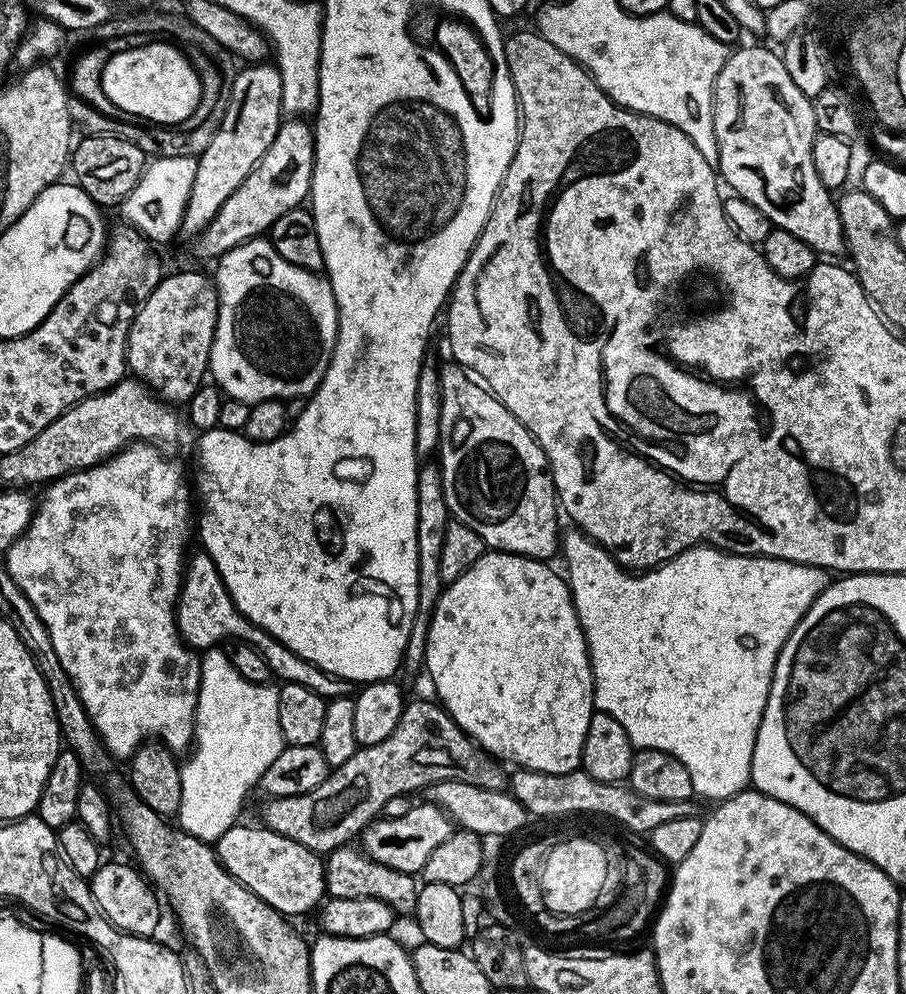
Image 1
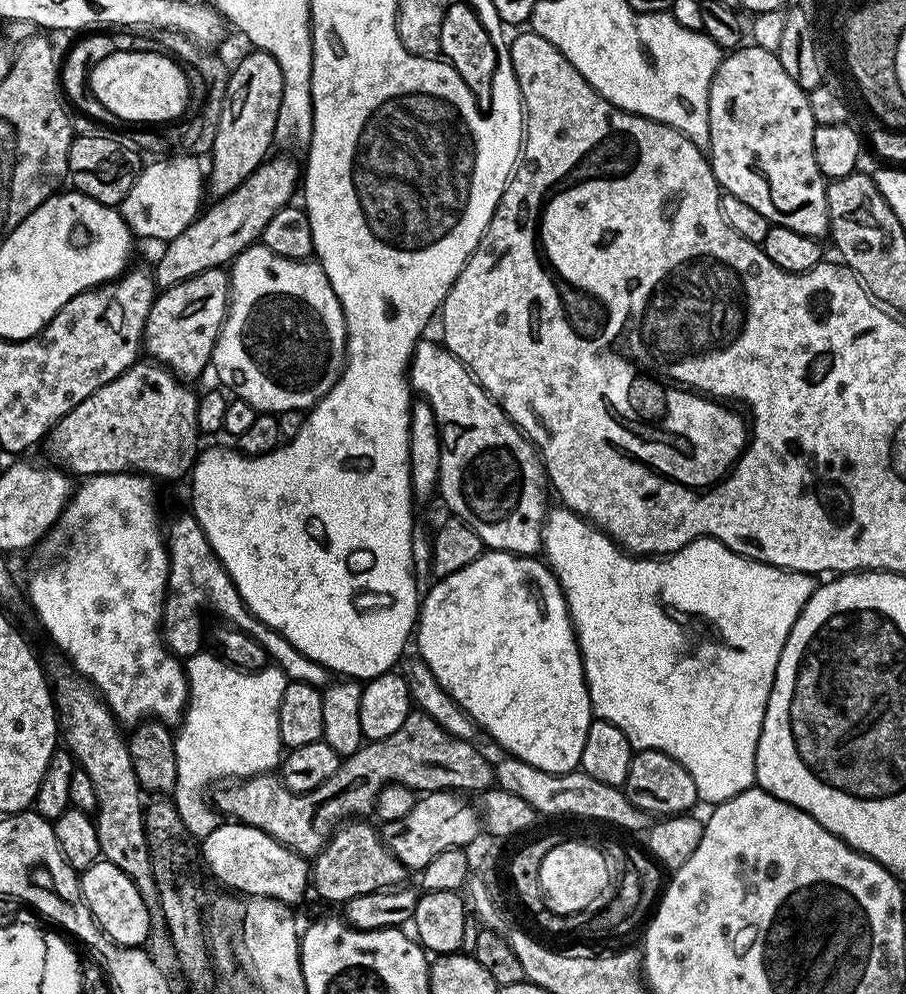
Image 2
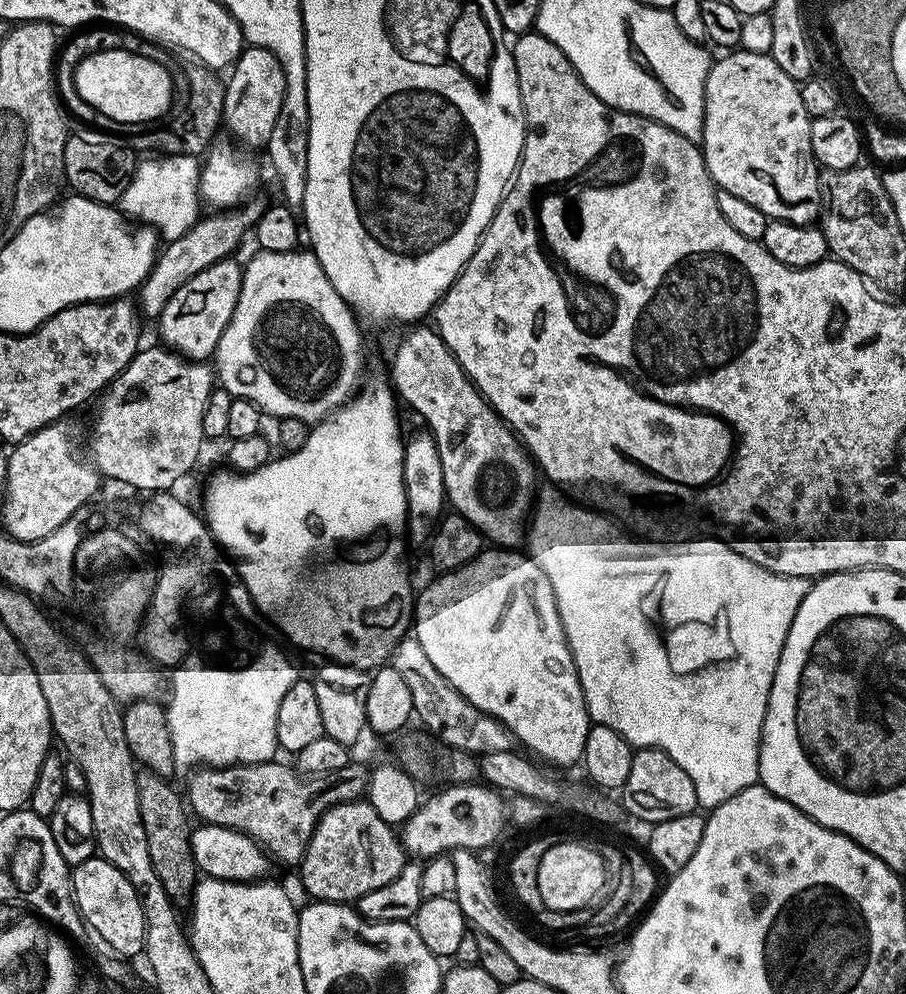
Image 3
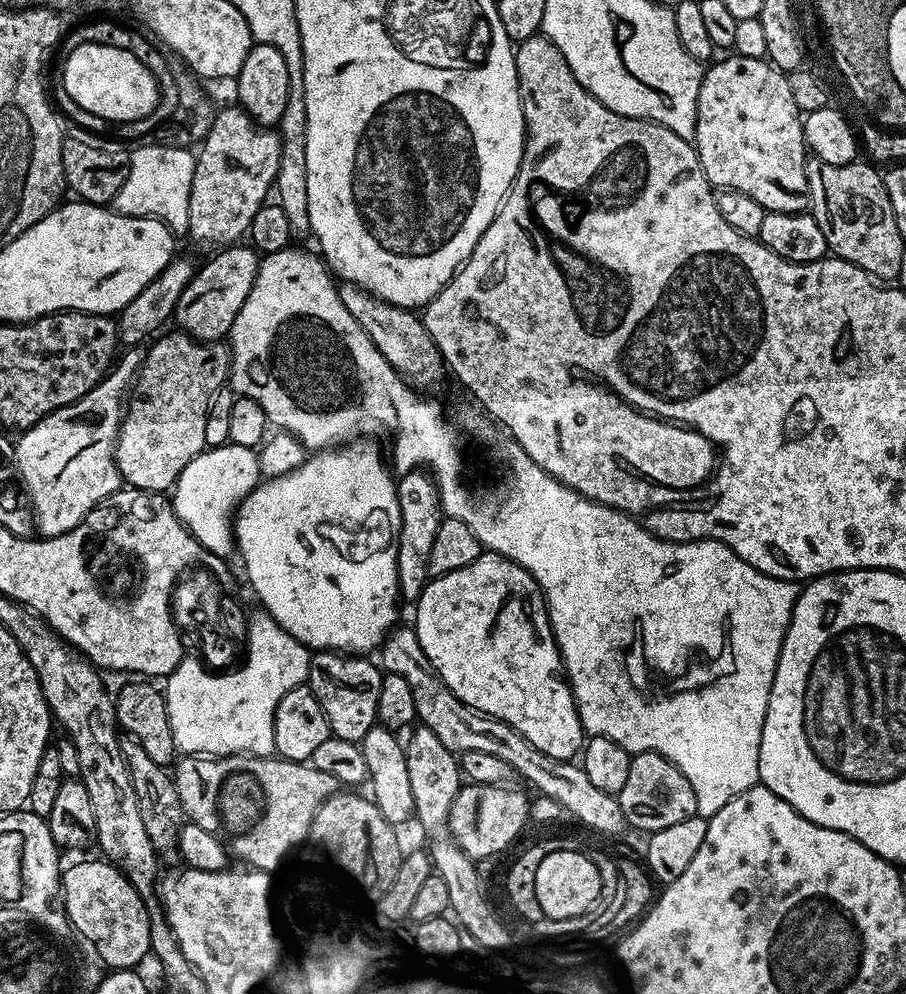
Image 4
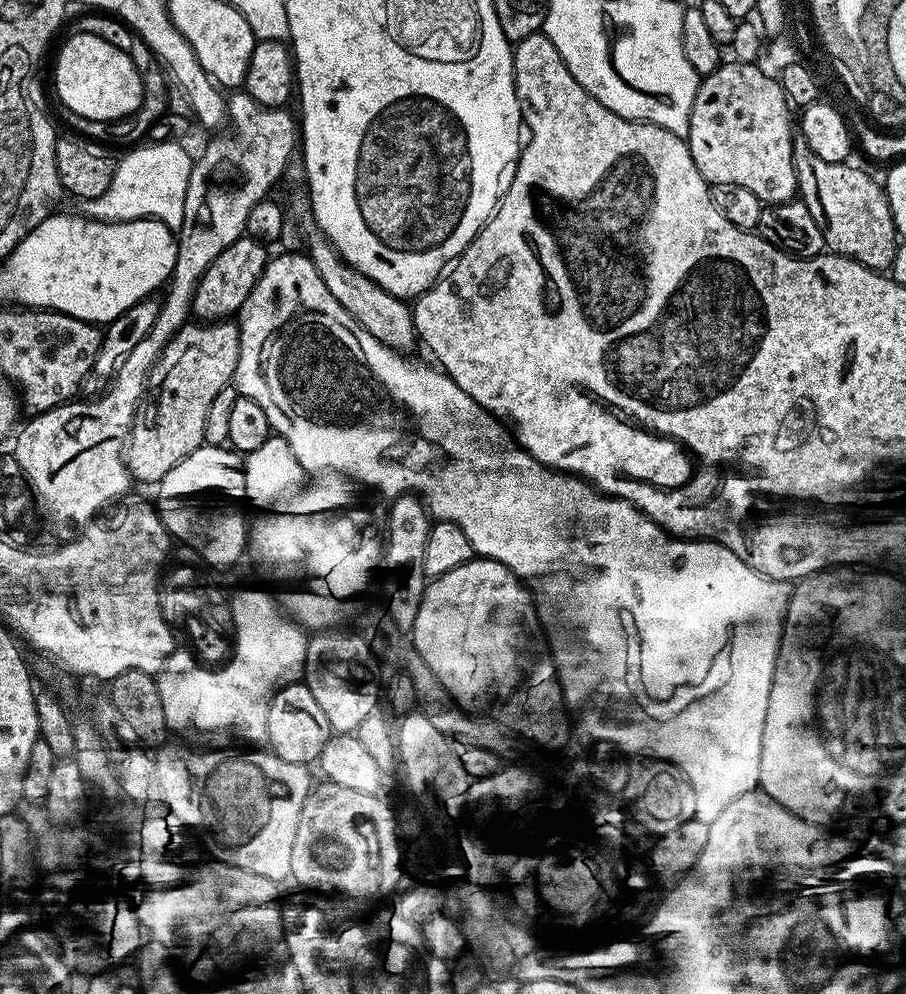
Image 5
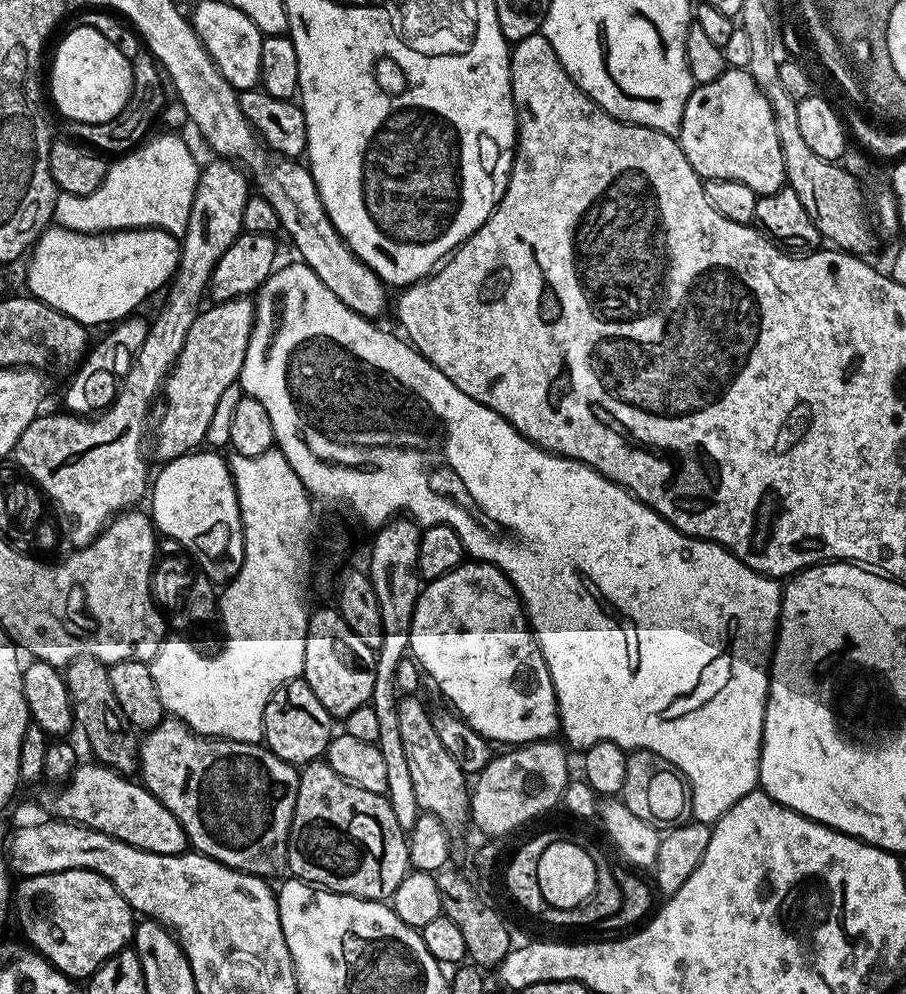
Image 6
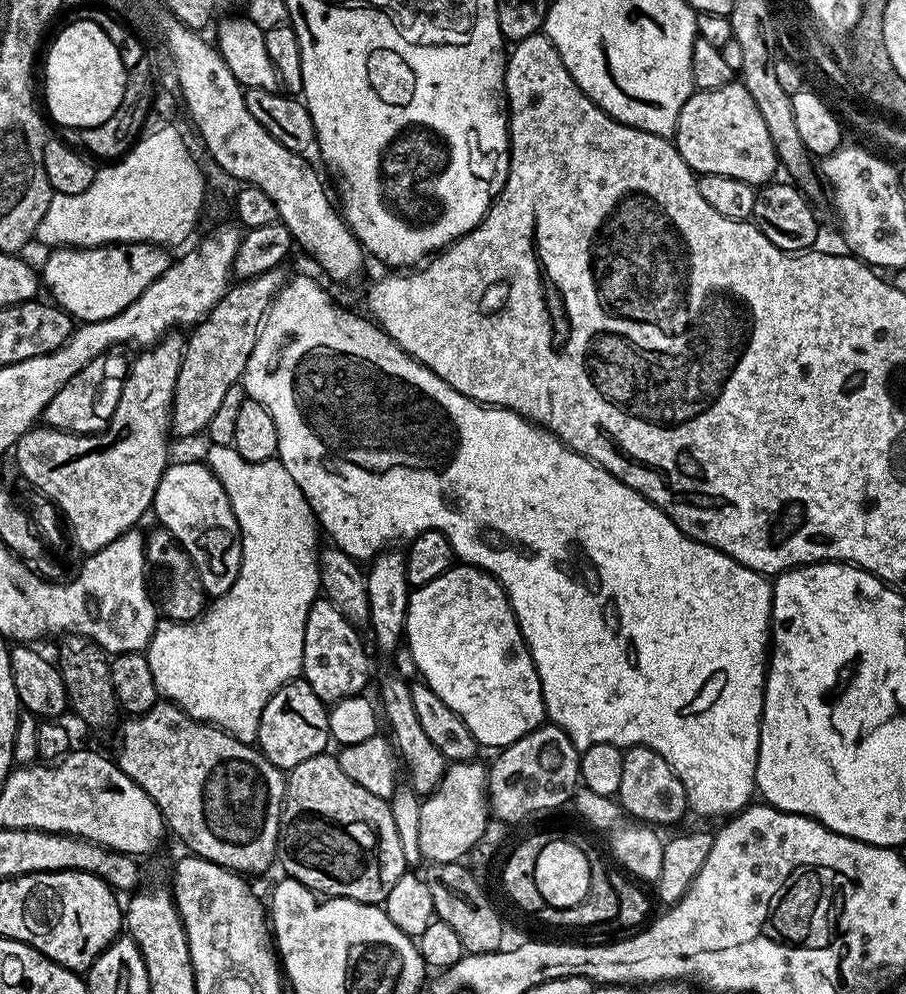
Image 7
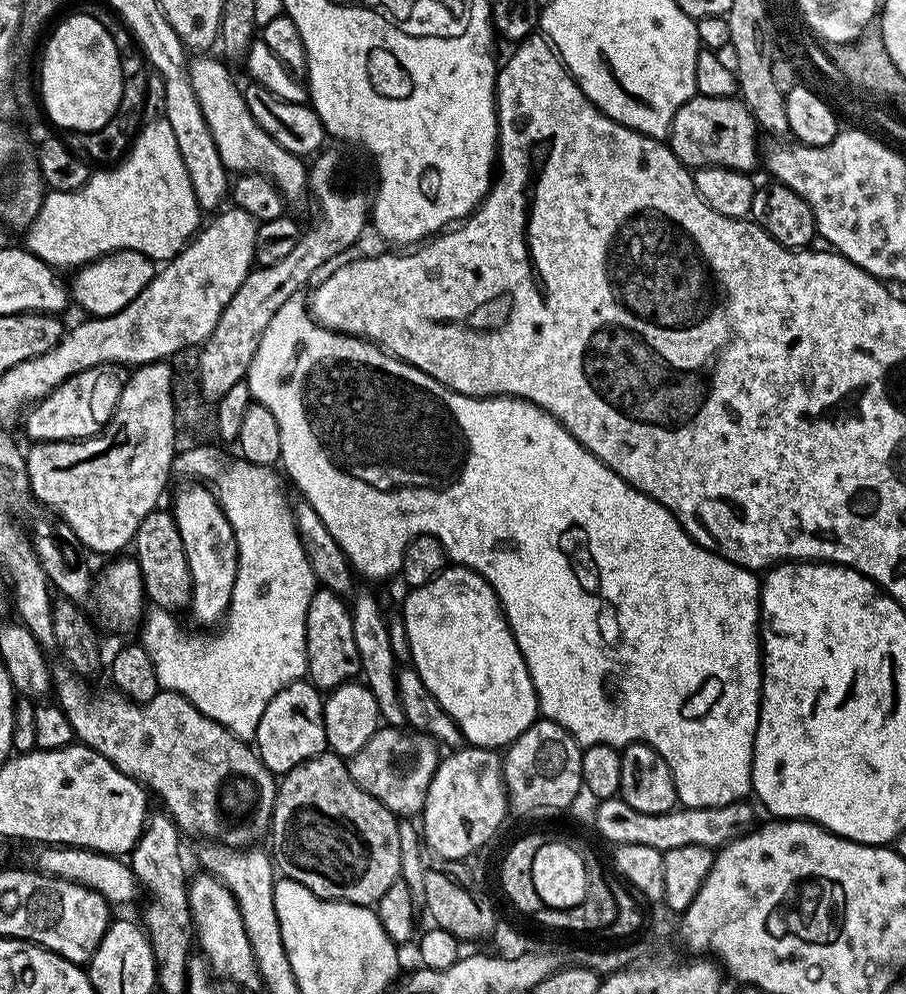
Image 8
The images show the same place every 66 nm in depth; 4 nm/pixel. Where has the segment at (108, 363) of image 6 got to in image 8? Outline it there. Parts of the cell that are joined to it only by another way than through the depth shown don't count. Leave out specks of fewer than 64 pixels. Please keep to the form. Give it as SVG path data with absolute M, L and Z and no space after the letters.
M114 364L94 366L74 374L62 386L58 386L46 398L37 400L23 417L24 432L29 441L45 444L51 440L85 440L100 433L118 406L118 398L124 389L125 377Z

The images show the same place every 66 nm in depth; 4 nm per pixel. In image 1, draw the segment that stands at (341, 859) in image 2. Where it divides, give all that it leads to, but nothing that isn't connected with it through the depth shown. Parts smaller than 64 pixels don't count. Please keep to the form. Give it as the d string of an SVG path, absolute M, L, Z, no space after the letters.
M356 846L336 848L327 853L324 860L324 886L327 895L333 900L338 898L378 898L391 906L401 917L411 917L416 911L417 877L411 872L390 870L390 866L379 864L364 855L359 847L352 847Z

